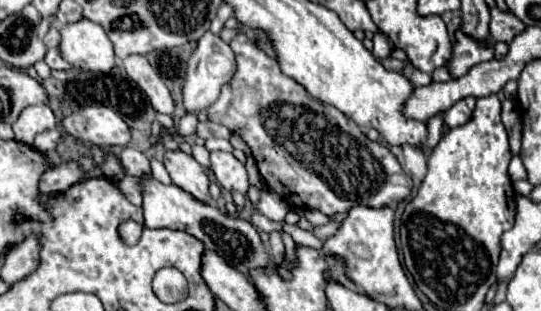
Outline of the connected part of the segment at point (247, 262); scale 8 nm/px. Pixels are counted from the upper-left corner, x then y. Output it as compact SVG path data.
M155 179L143 181L143 211L147 227L167 227L191 233L193 237L203 241L205 247L213 247L217 255L221 255L233 269L241 271L243 275L249 275L251 269L271 263L271 255L259 239L259 231L249 221L231 217L219 211L215 205L201 203L199 199L193 199L193 195L189 195L187 191L181 191L181 187L177 185L163 185Z

